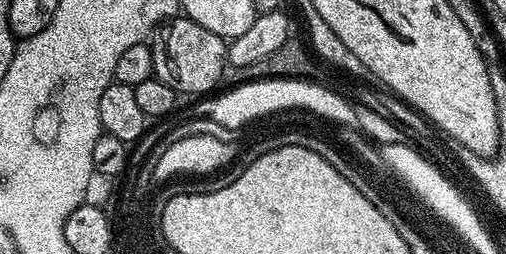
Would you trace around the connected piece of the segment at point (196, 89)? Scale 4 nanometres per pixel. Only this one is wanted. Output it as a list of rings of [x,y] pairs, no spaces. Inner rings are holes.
[[[185,16],[175,17],[165,30],[162,47],[154,50],[154,73],[158,79],[182,96],[217,91],[228,65],[227,39],[216,36],[216,32],[208,32],[208,28],[200,28],[196,20]]]

